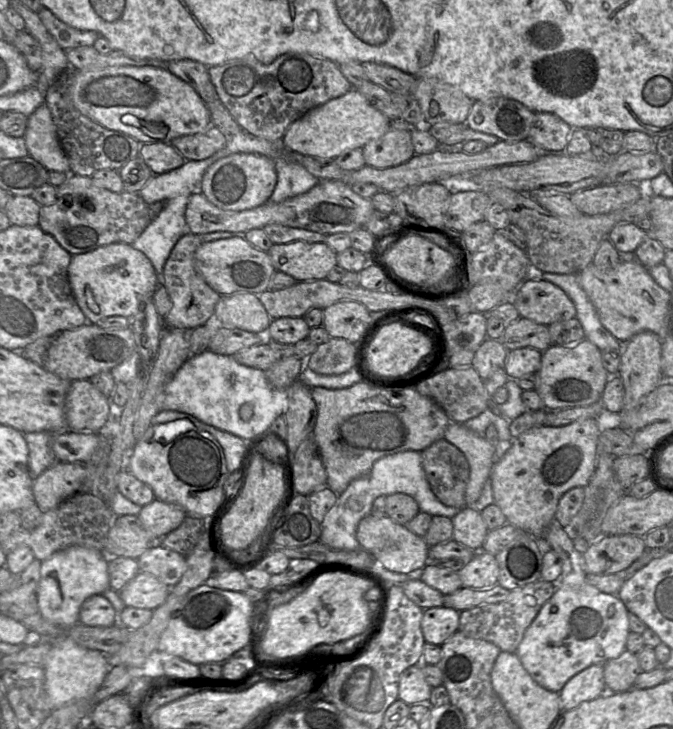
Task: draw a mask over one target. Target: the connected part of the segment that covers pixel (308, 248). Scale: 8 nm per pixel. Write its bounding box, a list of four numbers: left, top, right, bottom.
[267,242,337,282]

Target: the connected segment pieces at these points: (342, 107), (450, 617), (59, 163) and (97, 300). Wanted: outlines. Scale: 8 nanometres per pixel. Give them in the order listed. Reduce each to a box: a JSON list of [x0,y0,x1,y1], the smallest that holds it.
[[281,88,392,159],[421,606,460,645],[24,102,72,174],[68,243,161,323]]

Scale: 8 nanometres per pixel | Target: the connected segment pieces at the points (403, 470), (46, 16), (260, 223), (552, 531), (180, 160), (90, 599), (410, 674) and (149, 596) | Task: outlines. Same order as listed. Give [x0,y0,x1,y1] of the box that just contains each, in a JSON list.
[[319,452,462,551],[37,7,100,50],[185,180,375,235],[515,520,630,693],[139,142,186,175],[78,594,119,627],[399,664,432,705],[119,570,170,610]]

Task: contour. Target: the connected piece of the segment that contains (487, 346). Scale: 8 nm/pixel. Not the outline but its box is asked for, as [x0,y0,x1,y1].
[472,338,508,380]

